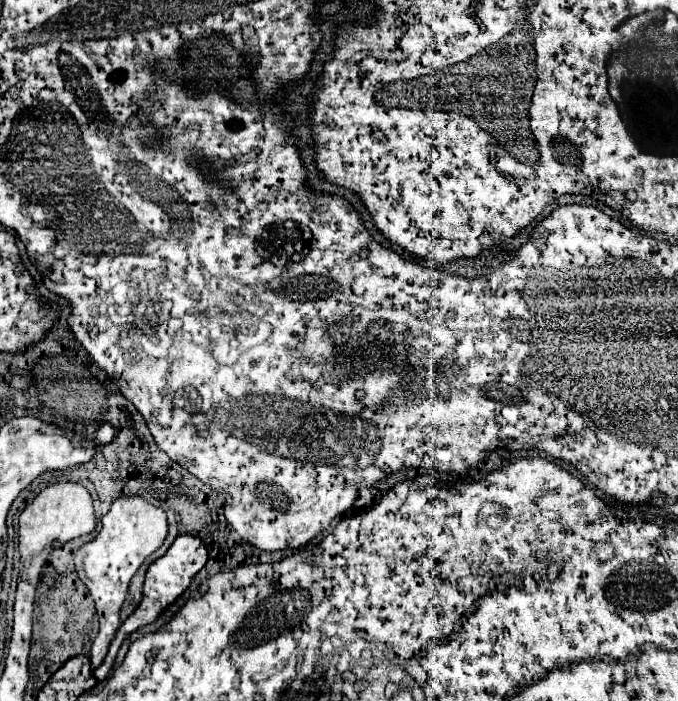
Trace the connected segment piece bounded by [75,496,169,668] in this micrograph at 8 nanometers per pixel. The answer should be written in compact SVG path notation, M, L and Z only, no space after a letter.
M141 496L117 498L113 502L111 510L101 518L101 524L103 526L101 526L97 538L83 544L75 554L75 570L77 570L79 578L83 580L83 584L89 588L89 592L95 600L97 614L99 614L99 634L91 646L91 666L93 668L97 668L103 662L103 658L109 650L109 644L111 644L117 628L121 626L119 610L127 596L129 580L135 576L135 572L143 564L143 560L163 544L167 530L169 530L165 512L159 506L145 502Z

